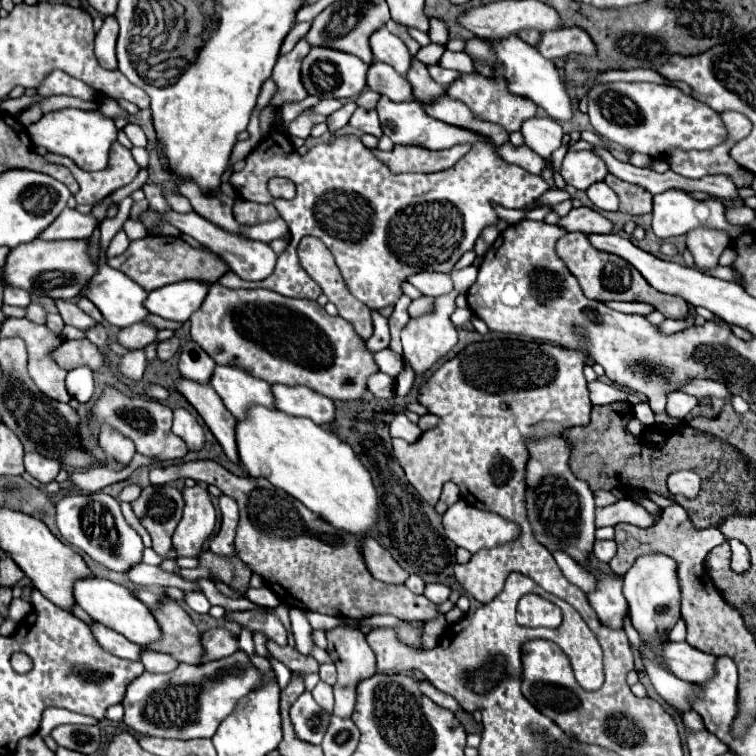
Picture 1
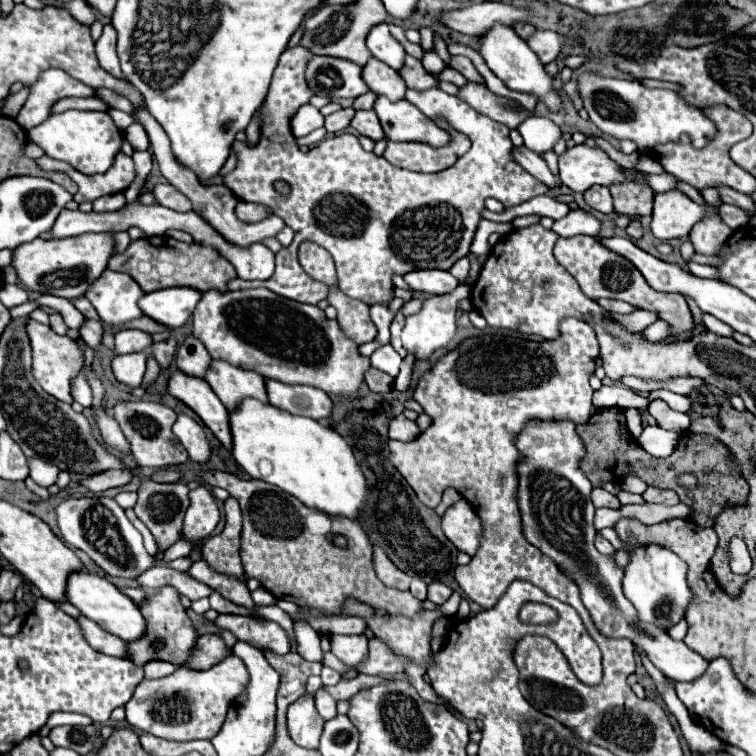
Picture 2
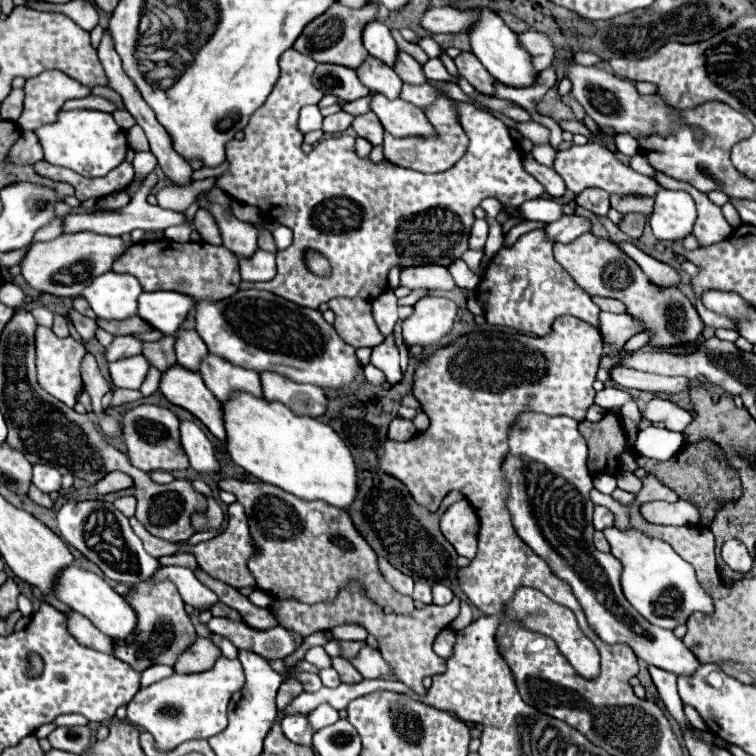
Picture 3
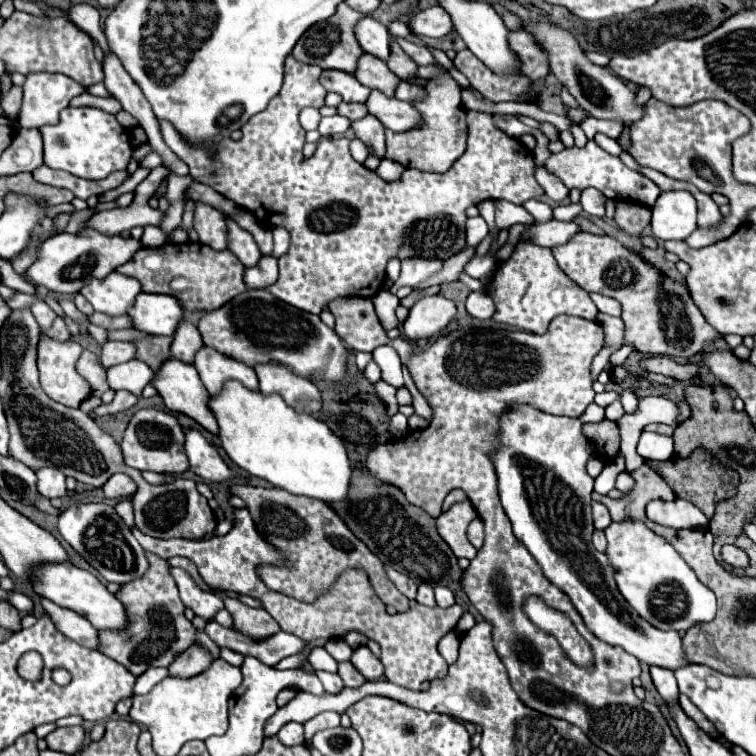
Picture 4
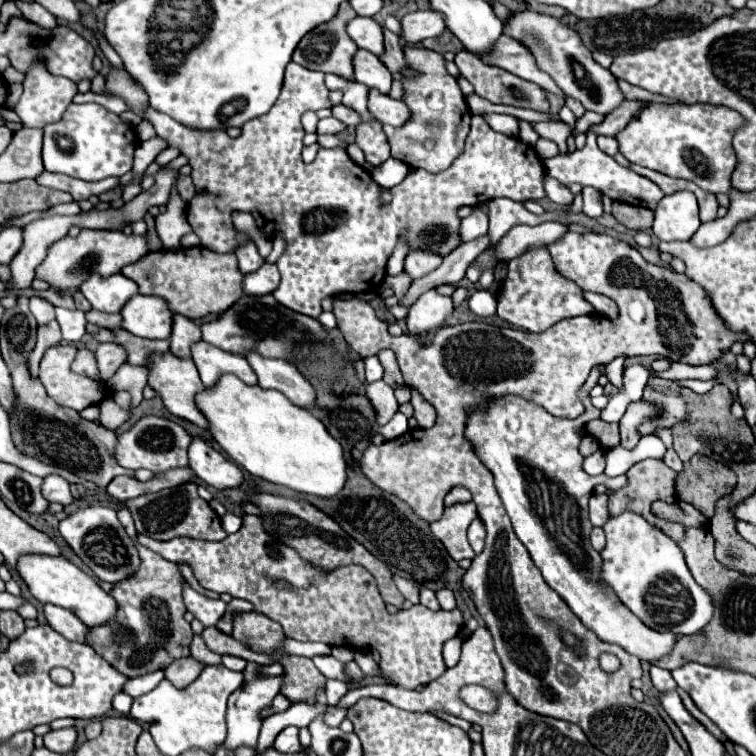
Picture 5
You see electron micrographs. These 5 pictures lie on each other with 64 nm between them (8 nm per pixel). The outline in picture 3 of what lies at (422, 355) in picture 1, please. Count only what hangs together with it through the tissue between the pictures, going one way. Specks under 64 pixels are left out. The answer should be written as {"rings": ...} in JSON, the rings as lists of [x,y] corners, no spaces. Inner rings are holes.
{"rings":[[[426,296],[414,304],[410,318],[402,322],[402,336],[408,346],[438,344],[452,328],[456,304],[442,296]]]}

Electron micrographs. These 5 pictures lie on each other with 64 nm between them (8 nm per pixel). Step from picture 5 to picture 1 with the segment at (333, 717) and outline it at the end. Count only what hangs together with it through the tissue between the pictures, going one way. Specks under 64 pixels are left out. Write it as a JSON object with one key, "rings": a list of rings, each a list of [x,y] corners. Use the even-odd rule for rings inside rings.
{"rings":[[[318,682],[318,686],[314,688],[314,700],[320,704],[320,708],[324,708],[328,714],[332,714],[334,708],[334,694],[332,694],[332,686],[328,686],[326,682]]]}

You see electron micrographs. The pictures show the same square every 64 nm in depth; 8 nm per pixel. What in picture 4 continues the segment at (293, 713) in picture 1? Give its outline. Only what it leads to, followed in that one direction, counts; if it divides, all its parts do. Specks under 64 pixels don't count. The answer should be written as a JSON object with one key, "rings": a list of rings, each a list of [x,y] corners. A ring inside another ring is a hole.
{"rings":[[[288,722],[286,726],[282,726],[282,730],[278,732],[278,740],[284,746],[298,746],[304,744],[304,726],[296,724],[296,722]]]}

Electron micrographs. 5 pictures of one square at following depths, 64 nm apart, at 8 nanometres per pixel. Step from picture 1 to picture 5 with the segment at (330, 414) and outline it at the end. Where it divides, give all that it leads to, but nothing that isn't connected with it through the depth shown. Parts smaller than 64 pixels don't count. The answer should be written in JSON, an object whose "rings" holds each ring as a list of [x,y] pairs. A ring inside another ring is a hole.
{"rings":[[[244,352],[244,358],[258,374],[258,384],[262,388],[272,388],[282,392],[296,406],[310,406],[316,402],[314,388],[308,380],[290,364],[276,358],[264,358],[258,352]]]}

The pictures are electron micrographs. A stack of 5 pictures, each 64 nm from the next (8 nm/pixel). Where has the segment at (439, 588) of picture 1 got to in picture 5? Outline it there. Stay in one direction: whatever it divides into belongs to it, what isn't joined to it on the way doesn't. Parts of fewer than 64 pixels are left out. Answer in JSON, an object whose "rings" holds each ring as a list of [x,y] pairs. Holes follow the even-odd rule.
{"rings":[[[442,588],[436,592],[438,596],[438,602],[442,606],[442,610],[454,610],[456,608],[456,598],[454,598],[454,592],[448,590],[448,588]]]}

